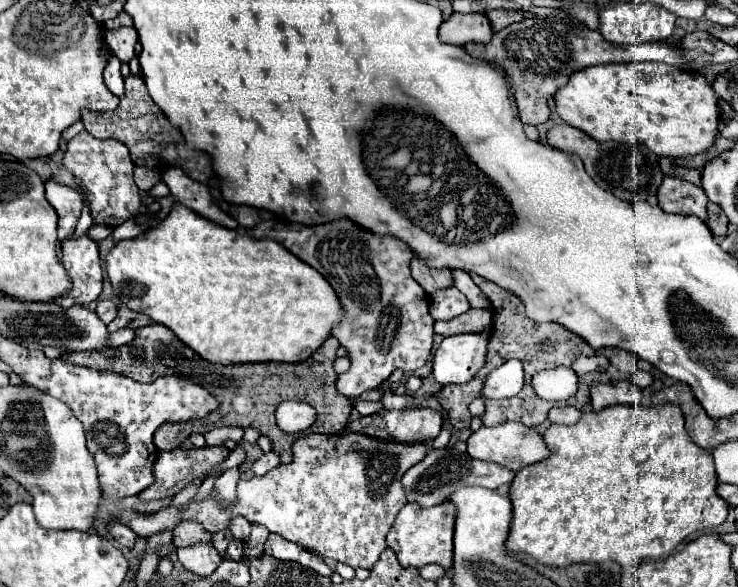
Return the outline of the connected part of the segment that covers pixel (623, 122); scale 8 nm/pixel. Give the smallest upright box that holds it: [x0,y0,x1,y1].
[556,63,720,159]

